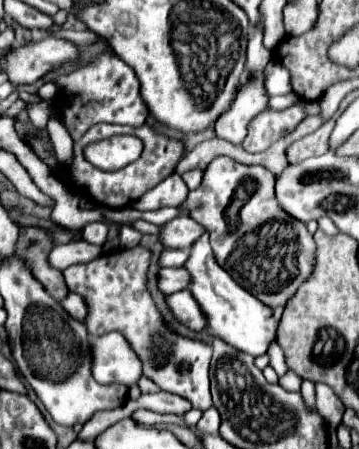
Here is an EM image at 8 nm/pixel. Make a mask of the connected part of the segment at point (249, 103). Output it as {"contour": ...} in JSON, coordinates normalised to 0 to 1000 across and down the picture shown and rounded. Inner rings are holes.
{"contour":[[[735,160],[713,169],[680,169],[652,227],[596,272],[602,307],[669,321],[691,294],[696,263],[747,236],[747,205],[735,196]]]}

